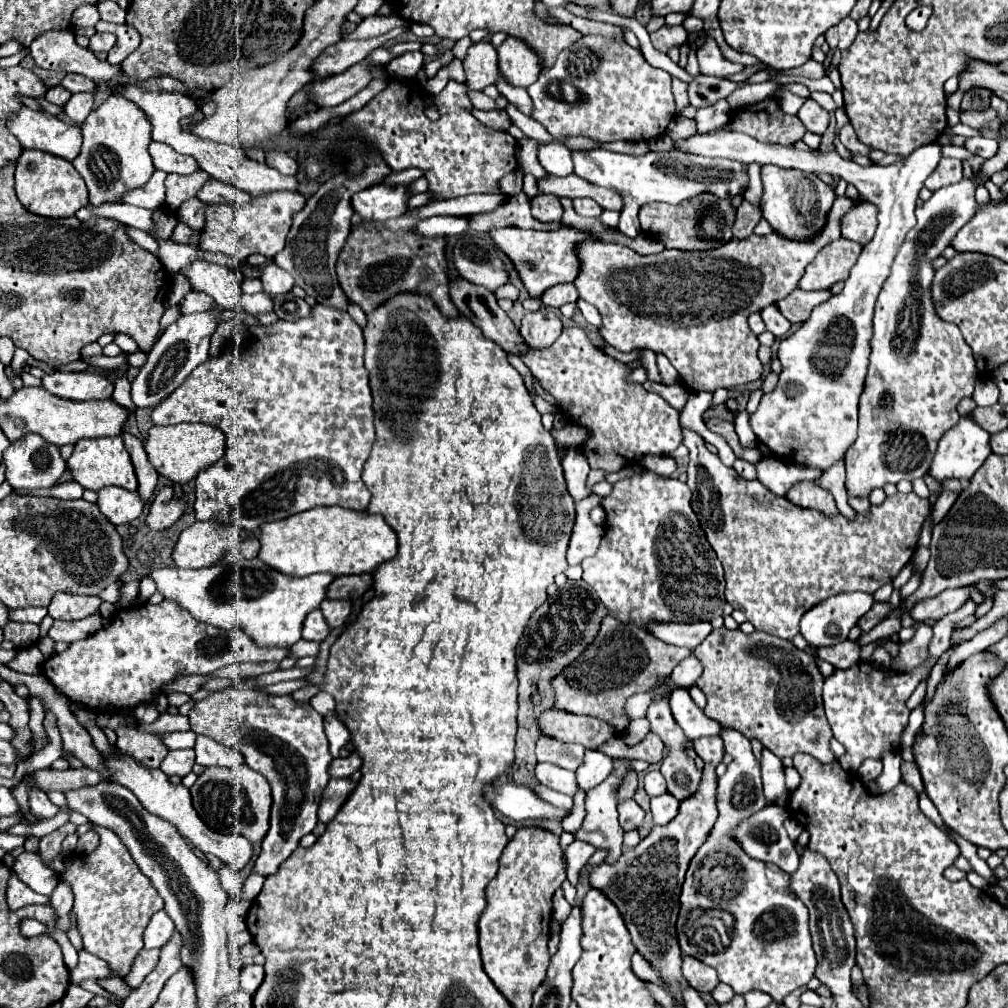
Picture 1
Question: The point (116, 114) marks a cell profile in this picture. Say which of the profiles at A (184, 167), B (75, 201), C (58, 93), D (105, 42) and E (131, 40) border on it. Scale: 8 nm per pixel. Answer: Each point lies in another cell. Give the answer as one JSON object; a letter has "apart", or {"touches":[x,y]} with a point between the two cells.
{"A":{"touches":[151,156]},"B":{"touches":[83,179]},"C":"apart","D":"apart","E":"apart"}

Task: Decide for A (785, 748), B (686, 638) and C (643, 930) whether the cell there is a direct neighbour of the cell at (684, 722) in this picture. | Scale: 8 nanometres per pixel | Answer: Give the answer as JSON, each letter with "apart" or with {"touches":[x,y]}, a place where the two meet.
{"A":{"touches":[712,718]},"B":"apart","C":{"touches":[706,735]}}

